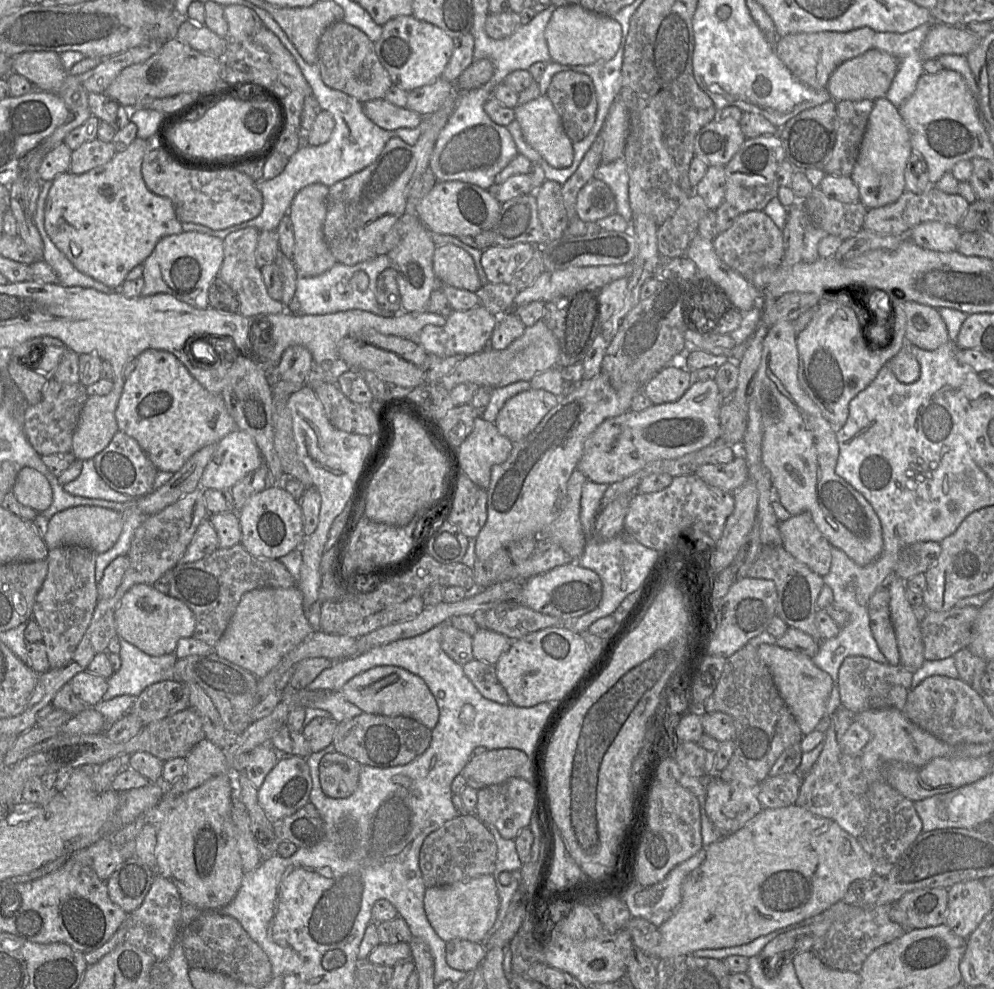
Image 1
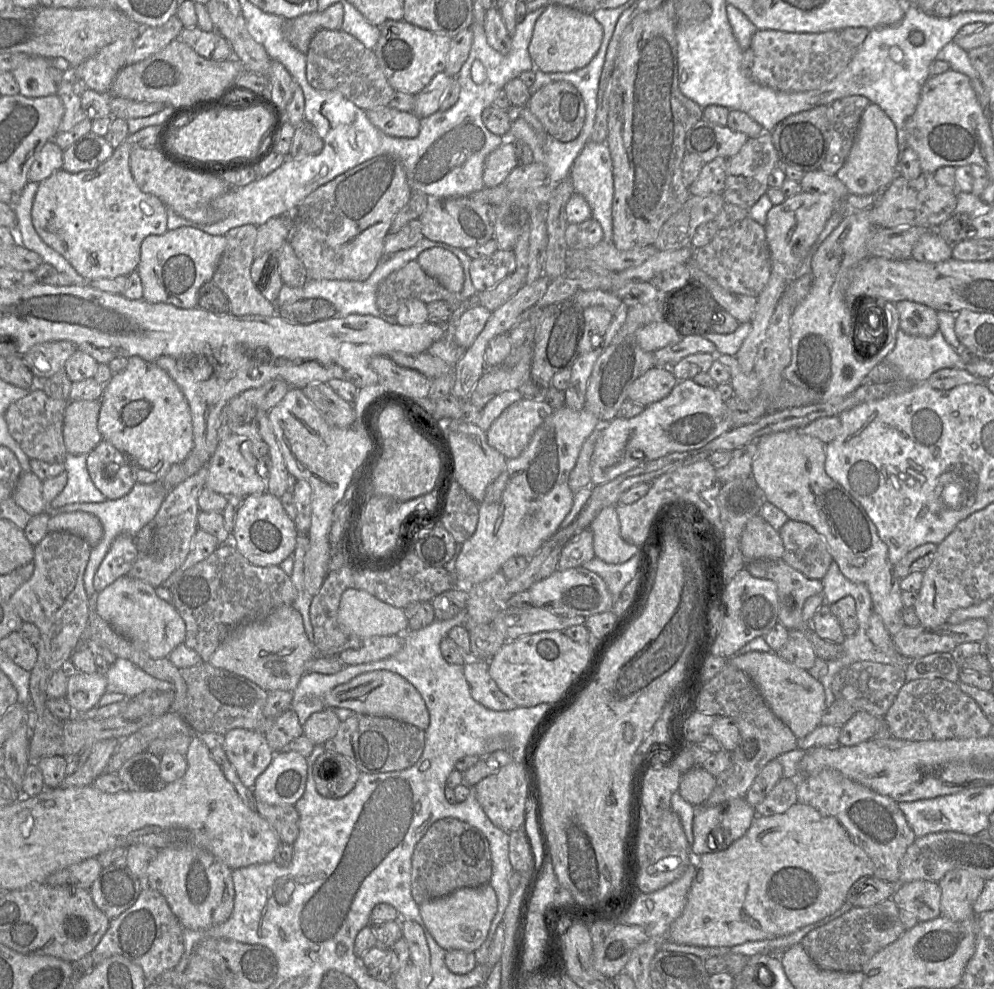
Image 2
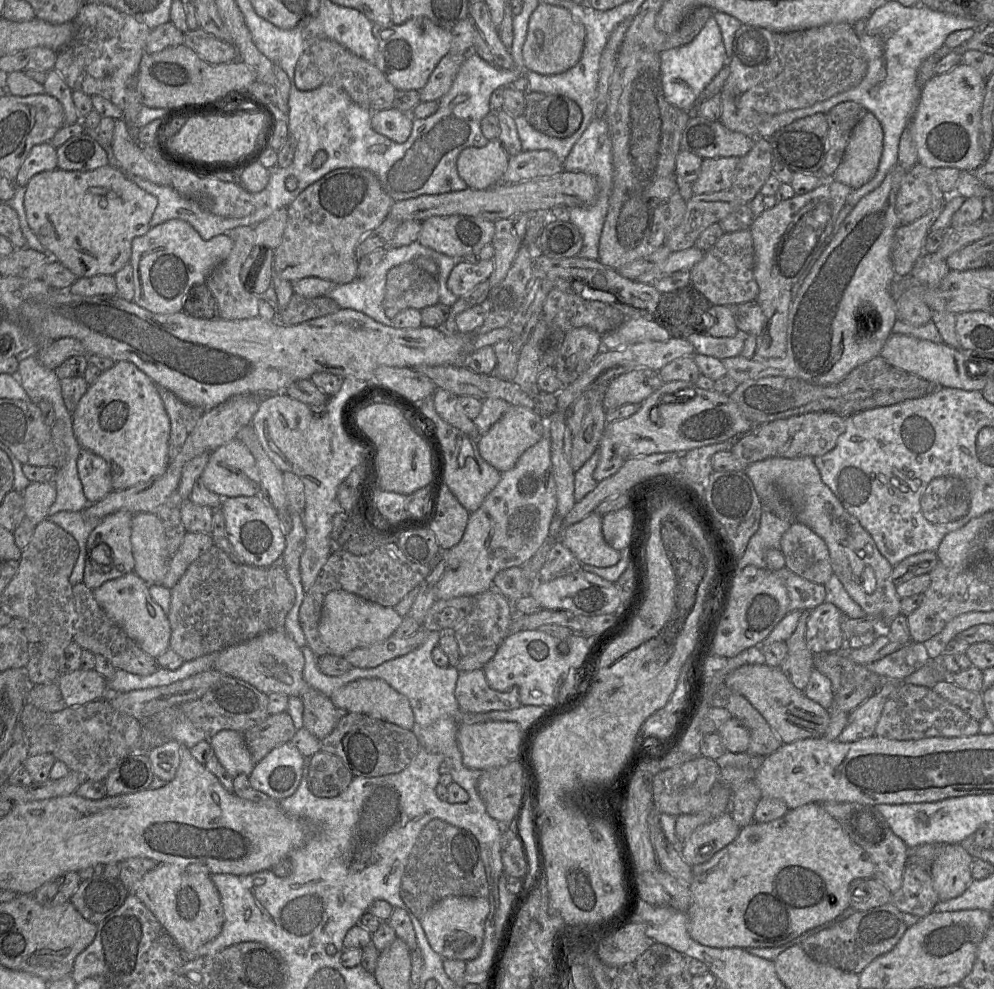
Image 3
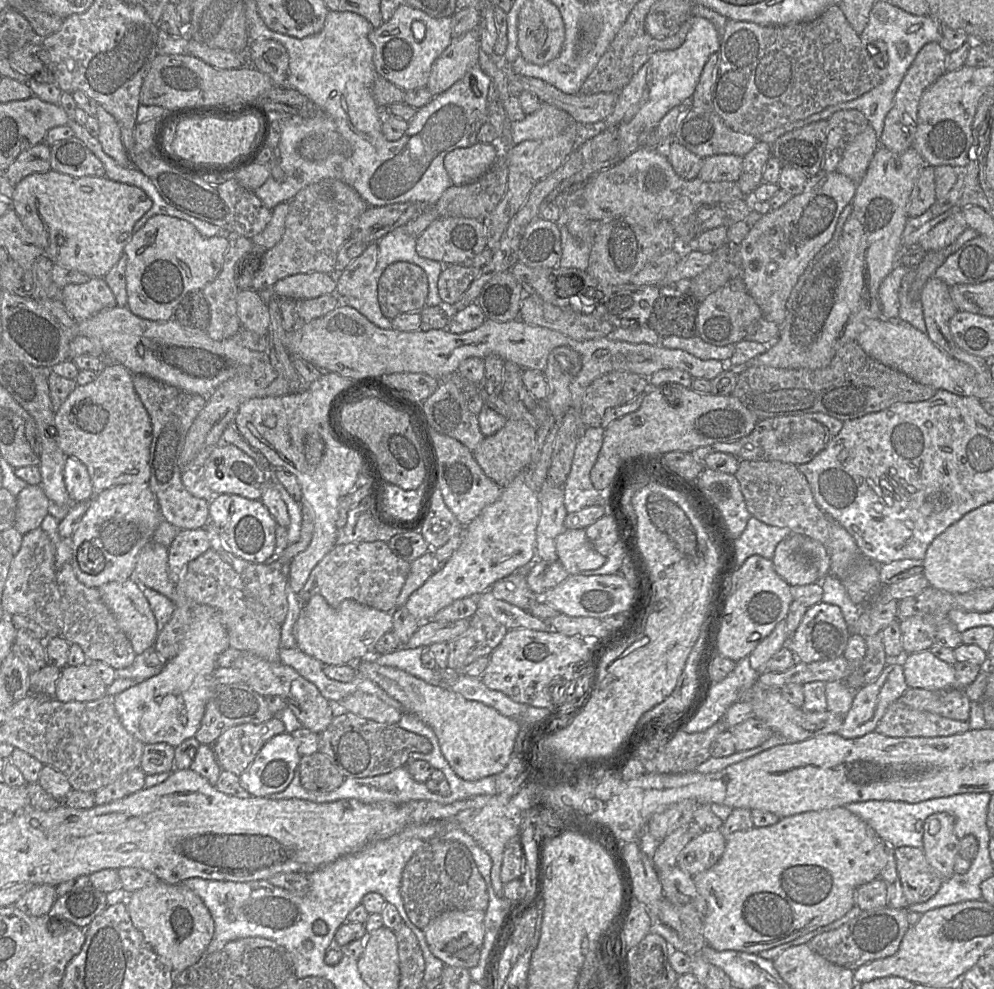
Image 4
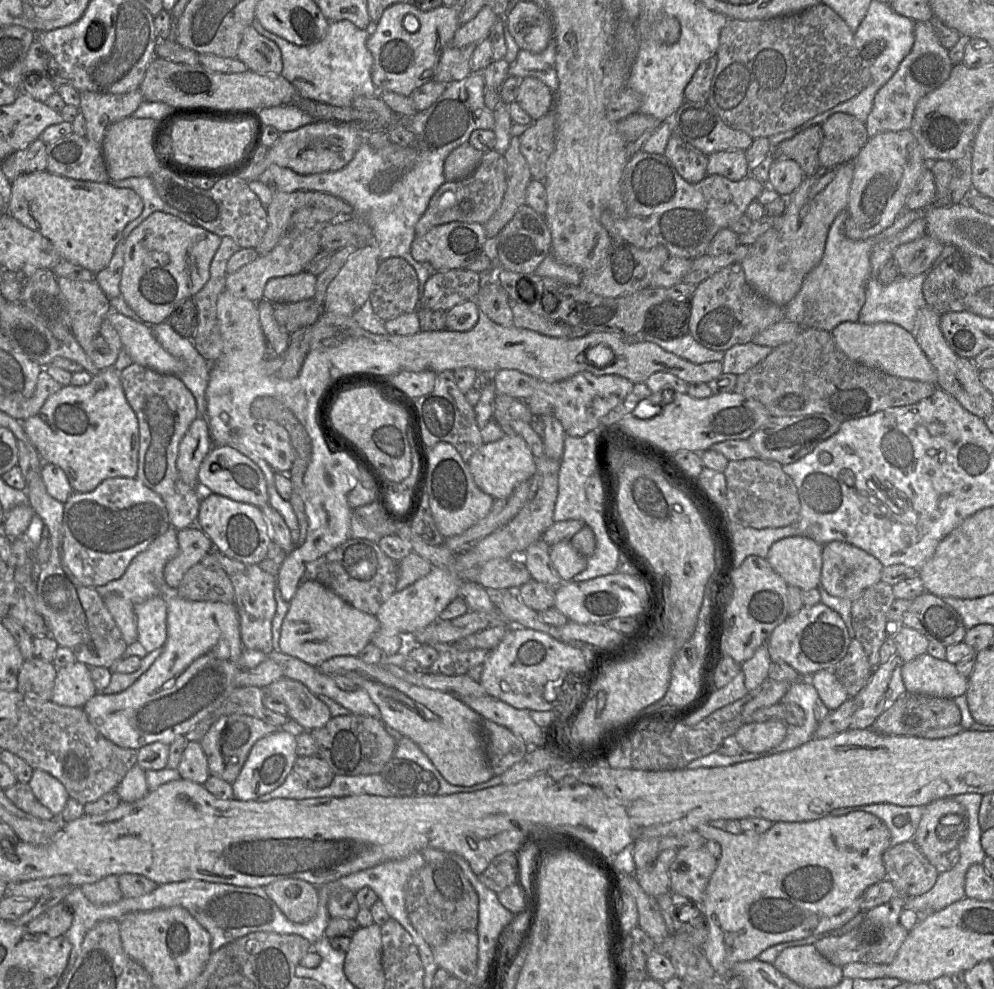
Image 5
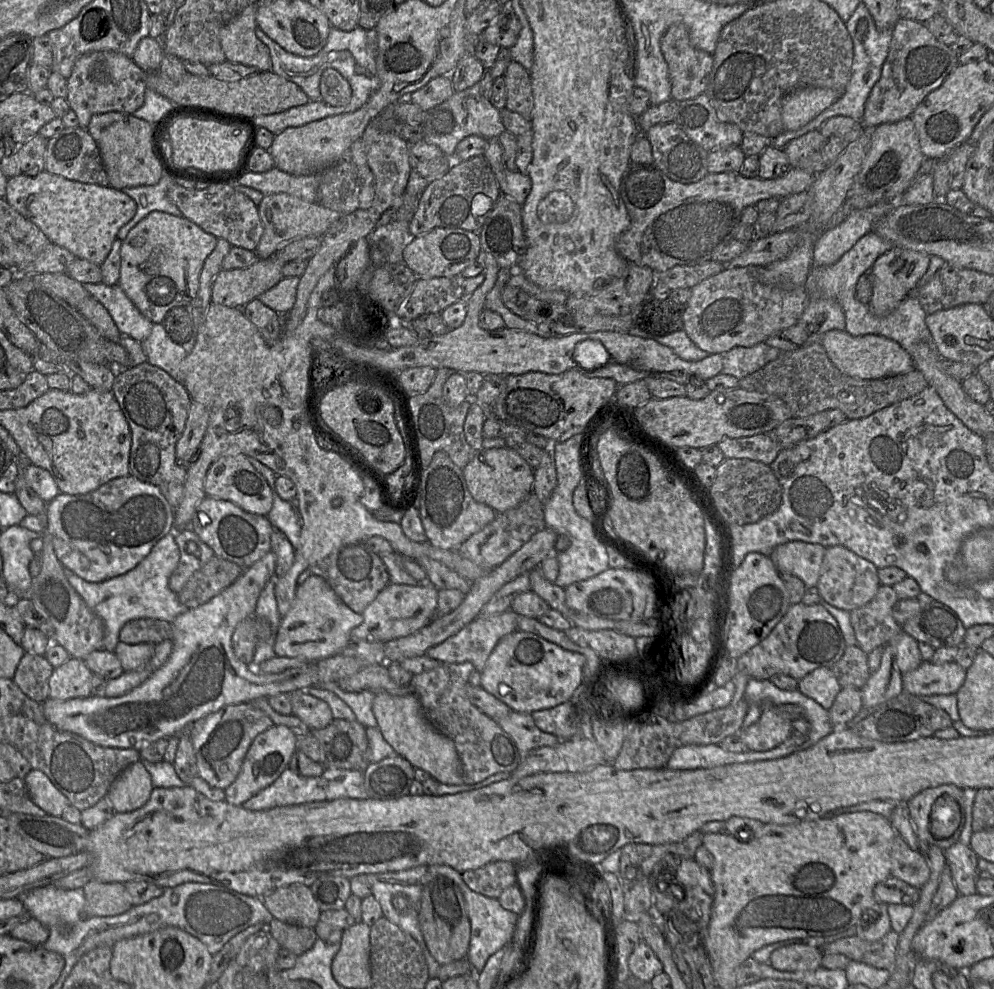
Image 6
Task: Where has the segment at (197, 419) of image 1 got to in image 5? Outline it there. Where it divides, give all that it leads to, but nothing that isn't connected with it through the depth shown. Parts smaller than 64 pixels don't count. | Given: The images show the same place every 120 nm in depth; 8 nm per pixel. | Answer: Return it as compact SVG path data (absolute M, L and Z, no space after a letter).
M108 368L93 375L85 386L64 386L51 395L39 412L23 421L23 429L41 460L60 467L74 492L89 492L109 478L135 478L138 470L139 429L137 417L127 402L120 372Z

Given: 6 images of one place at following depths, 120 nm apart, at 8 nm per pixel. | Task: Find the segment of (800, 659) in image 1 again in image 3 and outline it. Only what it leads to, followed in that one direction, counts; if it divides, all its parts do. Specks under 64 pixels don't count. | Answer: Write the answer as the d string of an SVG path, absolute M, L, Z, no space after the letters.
M747 664L735 669L725 678L730 689L743 695L761 713L783 744L797 740L822 737L827 730L831 714L819 703L797 689L780 668L766 664Z

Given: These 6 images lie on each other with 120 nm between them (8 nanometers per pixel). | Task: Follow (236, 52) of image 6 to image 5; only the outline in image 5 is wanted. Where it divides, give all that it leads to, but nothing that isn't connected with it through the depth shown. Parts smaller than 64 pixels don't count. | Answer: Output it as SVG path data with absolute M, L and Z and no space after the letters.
M253 25L244 30L236 58L249 70L262 75L280 75L283 69L280 48L274 41L259 34Z

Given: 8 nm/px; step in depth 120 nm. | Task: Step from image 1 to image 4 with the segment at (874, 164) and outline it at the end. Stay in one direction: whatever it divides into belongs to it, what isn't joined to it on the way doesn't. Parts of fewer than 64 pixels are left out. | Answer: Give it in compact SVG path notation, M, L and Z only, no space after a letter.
M868 124L866 129L847 145L836 171L858 183L865 175L868 165L879 146L876 132Z

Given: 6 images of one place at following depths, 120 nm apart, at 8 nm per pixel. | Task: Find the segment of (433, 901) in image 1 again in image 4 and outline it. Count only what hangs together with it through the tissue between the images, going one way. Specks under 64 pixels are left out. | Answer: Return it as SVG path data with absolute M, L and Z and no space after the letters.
M448 910L439 914L423 929L429 950L447 966L475 967L484 942L484 917L483 910Z

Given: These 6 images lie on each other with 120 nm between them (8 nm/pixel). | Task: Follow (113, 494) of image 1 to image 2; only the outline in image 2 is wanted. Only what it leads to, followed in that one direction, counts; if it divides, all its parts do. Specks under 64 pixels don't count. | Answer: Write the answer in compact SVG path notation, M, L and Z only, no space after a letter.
M66 454L63 463L67 473L67 484L50 502L47 510L72 503L99 503L106 500L89 476L86 457L85 454Z

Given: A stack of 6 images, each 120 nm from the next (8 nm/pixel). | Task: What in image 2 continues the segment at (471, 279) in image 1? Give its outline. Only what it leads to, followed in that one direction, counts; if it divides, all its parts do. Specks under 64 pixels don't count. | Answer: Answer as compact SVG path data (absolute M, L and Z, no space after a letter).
M432 247L422 251L416 261L424 272L450 292L459 294L463 289L464 272L457 258L449 250Z

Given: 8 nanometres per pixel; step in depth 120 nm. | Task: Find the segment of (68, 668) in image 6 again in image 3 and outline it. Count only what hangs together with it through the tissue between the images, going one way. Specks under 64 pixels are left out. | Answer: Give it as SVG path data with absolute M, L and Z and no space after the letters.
M77 669L59 675L58 684L67 707L83 705L104 697L107 680L94 669Z

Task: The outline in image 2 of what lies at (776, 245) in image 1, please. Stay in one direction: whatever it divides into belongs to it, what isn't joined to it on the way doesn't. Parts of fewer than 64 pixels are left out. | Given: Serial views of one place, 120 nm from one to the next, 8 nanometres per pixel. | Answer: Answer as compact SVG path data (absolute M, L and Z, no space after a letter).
M748 216L719 230L707 245L694 249L694 263L729 292L757 297L766 286L772 268L764 226Z

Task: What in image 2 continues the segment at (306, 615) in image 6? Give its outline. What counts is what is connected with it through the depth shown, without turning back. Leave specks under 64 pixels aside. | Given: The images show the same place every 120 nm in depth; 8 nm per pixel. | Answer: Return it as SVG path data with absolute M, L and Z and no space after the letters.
M366 591L343 592L337 622L348 637L392 636L408 631L403 609L391 606Z

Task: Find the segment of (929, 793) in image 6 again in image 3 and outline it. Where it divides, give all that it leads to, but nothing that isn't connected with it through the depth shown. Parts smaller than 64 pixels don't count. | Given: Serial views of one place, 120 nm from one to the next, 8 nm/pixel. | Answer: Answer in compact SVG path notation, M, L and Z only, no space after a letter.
M961 843L945 844L929 869L939 900L946 901L963 894L971 881L974 858Z

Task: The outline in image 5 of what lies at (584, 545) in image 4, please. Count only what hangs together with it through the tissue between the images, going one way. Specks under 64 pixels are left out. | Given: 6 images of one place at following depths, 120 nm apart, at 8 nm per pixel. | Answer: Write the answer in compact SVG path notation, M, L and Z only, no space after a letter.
M562 541L550 547L550 558L563 581L571 581L587 567L587 557L579 553L570 541Z

